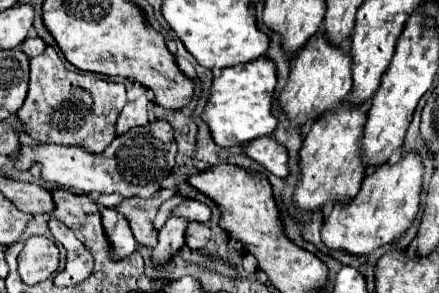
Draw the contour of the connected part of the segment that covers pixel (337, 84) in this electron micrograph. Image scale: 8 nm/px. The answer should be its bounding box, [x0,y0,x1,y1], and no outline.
[278,31,352,125]

